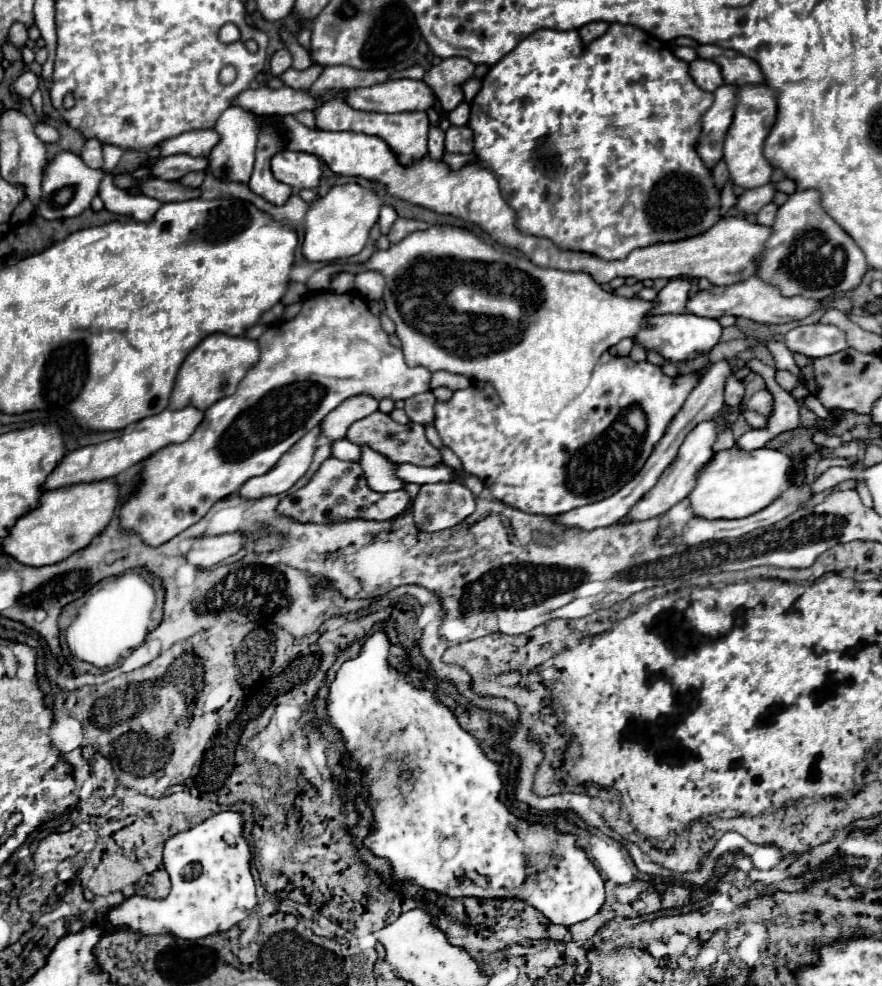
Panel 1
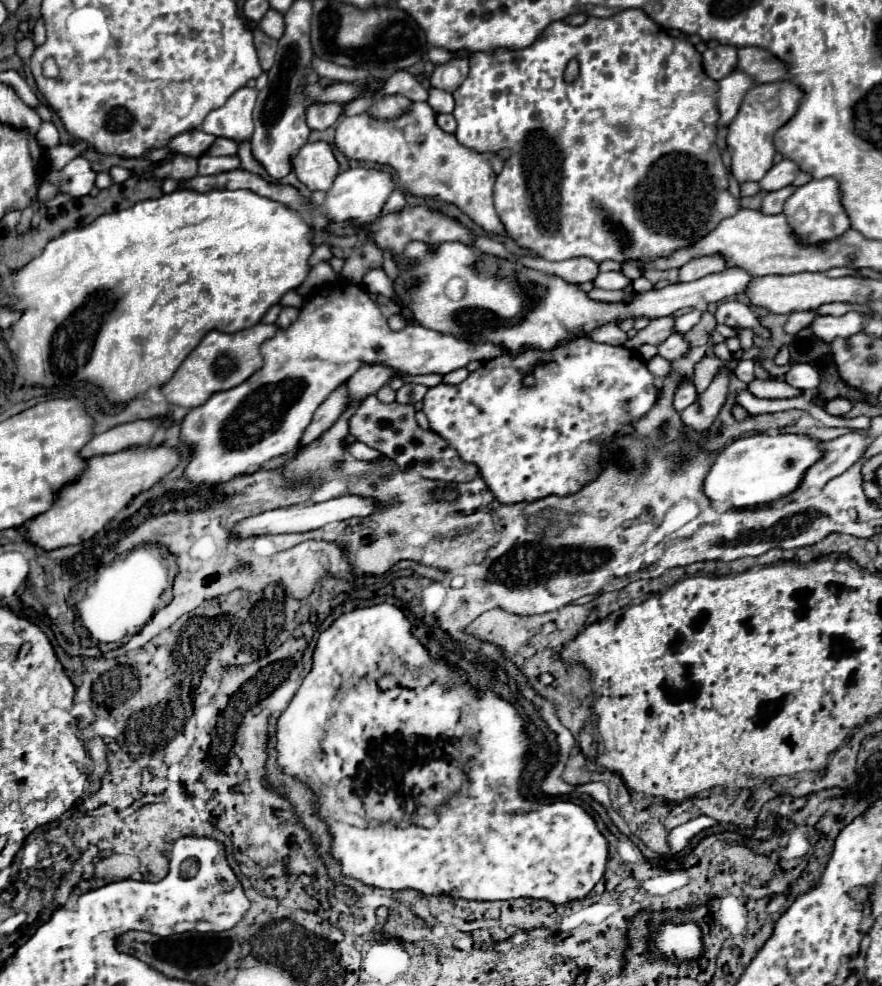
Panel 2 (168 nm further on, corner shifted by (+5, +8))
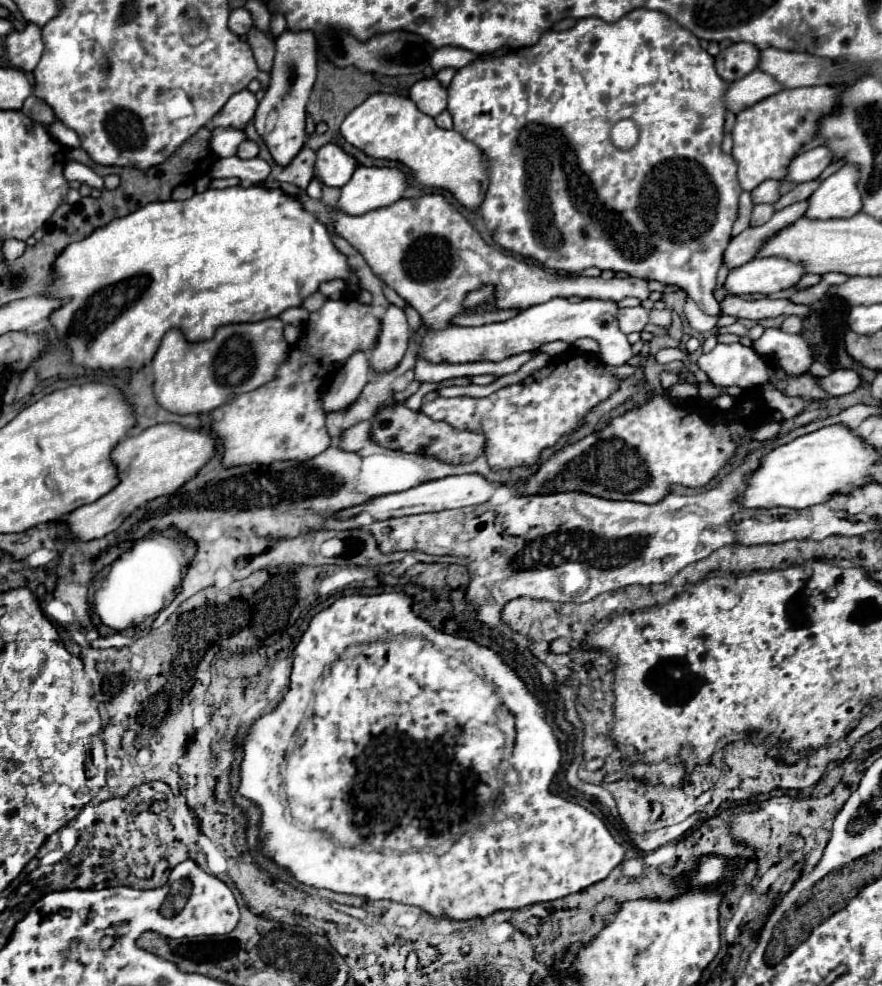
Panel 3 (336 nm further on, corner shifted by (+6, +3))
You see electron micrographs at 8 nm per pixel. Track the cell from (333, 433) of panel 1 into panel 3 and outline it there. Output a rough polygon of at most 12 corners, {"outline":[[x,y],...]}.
{"outline":[[389,305],[369,363],[394,369],[407,351],[411,329],[403,309]]}

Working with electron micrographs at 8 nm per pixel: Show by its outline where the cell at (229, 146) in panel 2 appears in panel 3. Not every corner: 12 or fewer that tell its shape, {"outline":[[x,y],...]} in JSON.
{"outline":[[253,141],[239,145],[237,157],[253,159],[259,155],[259,145]]}

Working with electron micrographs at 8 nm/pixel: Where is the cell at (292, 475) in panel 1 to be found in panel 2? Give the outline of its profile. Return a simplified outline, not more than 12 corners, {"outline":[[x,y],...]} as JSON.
{"outline":[[342,384],[318,406],[302,446],[318,440],[346,410]]}

